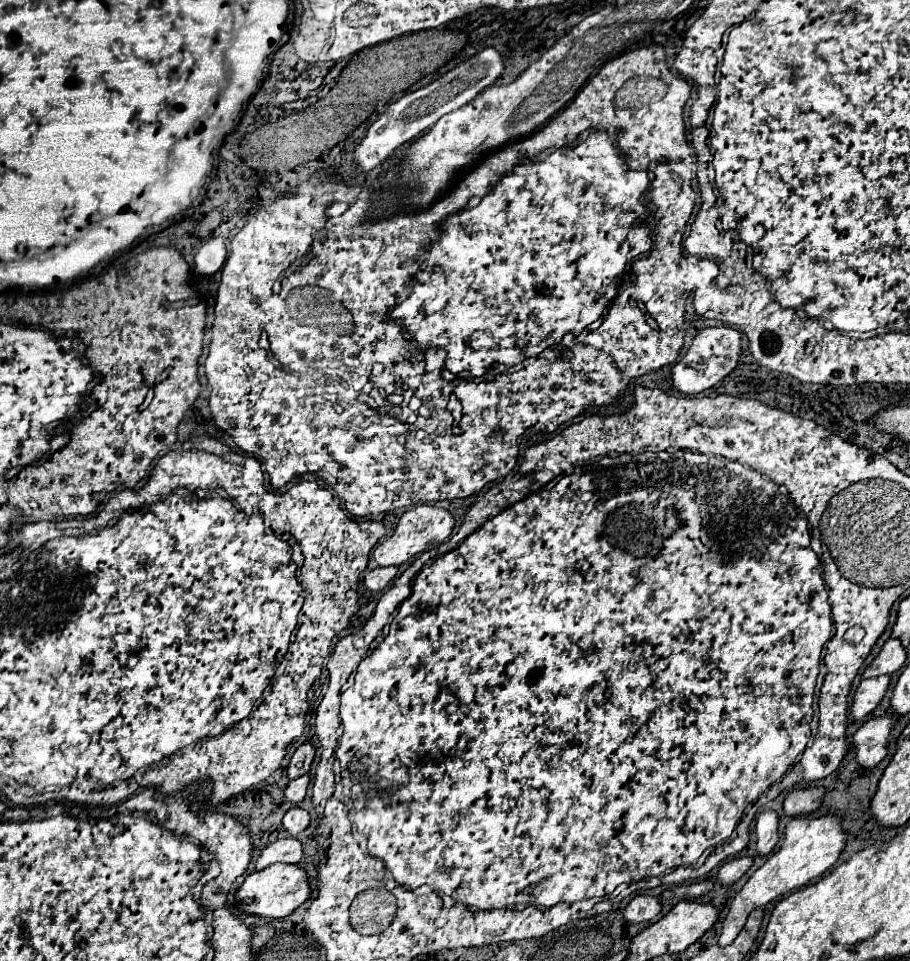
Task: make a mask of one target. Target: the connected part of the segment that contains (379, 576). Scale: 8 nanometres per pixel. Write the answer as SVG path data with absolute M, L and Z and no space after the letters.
M377 567L373 571L367 571L365 577L363 577L363 585L367 591L371 593L377 593L377 591L383 591L397 575L397 567Z

